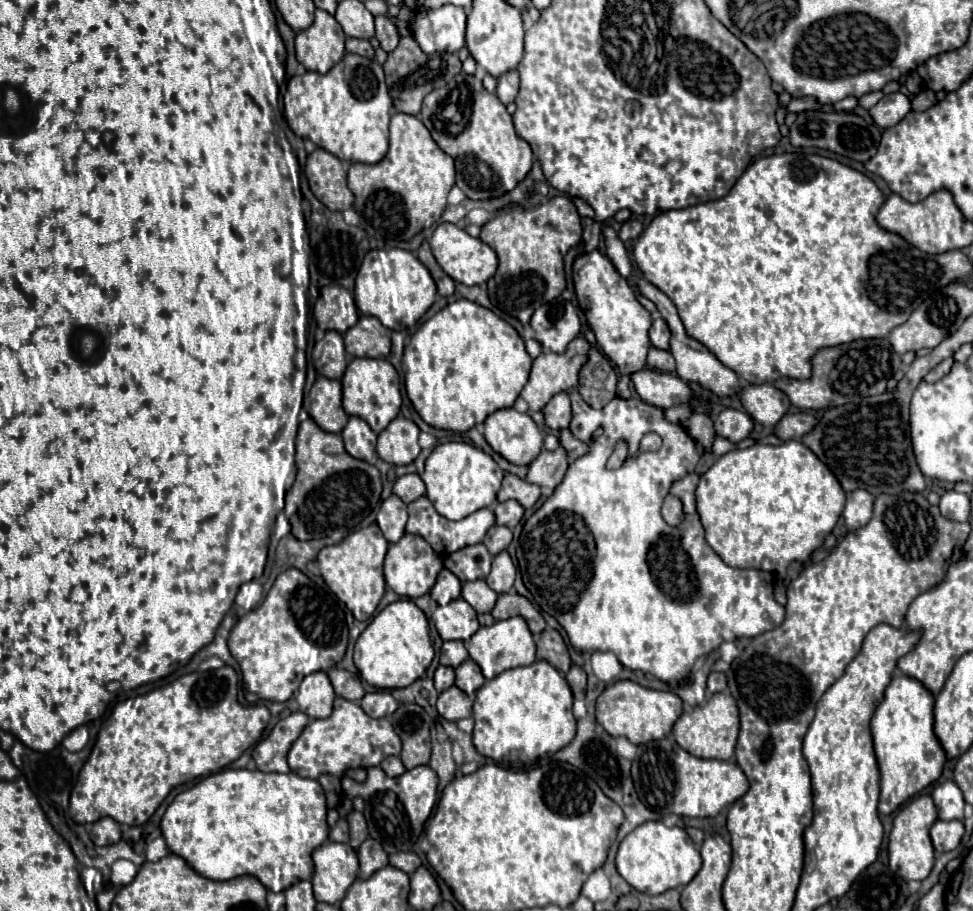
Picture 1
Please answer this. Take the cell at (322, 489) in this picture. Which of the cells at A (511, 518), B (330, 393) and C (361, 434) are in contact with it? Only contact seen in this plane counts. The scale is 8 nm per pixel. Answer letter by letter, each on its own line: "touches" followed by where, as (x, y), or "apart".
A: apart
B: touches (321, 427)
C: touches (352, 455)

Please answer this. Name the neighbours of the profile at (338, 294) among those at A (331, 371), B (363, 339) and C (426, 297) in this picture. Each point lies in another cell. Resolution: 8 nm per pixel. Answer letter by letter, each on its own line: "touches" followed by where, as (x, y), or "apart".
A: touches (332, 330)
B: touches (353, 324)
C: touches (355, 302)

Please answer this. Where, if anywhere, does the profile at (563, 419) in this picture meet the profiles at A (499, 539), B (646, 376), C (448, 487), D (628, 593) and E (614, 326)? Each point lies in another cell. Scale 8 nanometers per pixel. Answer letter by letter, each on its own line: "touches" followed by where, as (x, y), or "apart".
A: apart
B: apart
C: apart
D: touches (571, 408)
E: apart

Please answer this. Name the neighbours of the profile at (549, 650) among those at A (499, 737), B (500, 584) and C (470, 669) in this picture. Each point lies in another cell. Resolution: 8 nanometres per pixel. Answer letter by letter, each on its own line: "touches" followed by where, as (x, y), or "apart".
A: touches (551, 665)
B: apart
C: apart

